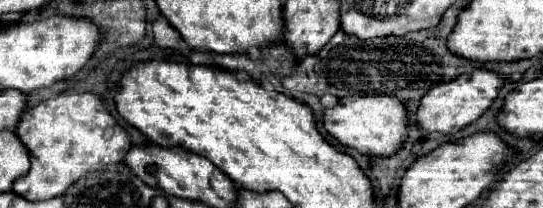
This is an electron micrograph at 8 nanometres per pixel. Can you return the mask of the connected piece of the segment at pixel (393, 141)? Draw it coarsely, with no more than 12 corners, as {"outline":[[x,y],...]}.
{"outline":[[394,96],[340,98],[326,132],[370,156],[392,156],[406,138]]}

